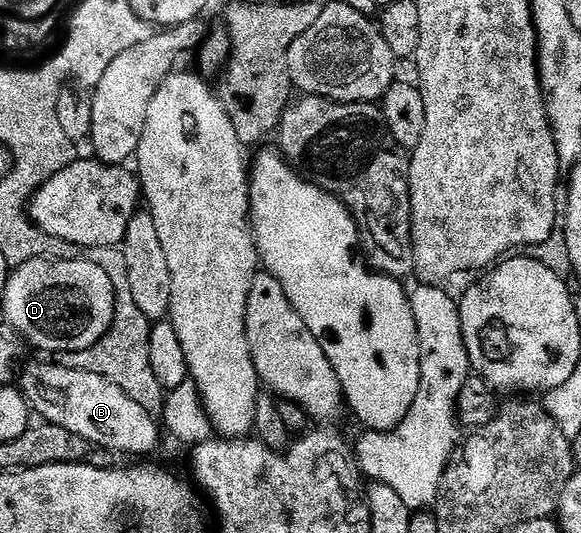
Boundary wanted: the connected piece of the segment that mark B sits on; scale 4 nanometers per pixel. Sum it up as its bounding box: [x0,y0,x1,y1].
[17,365,161,453]

